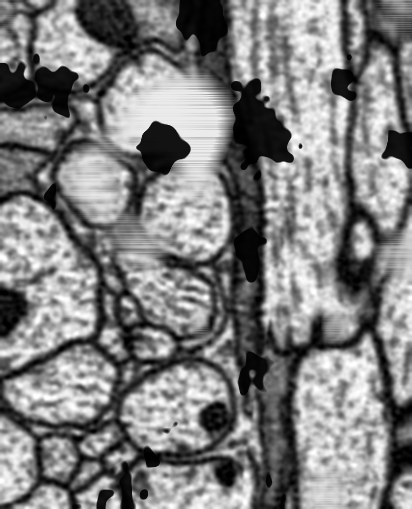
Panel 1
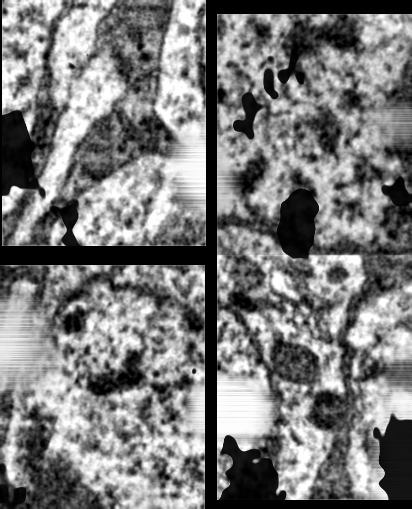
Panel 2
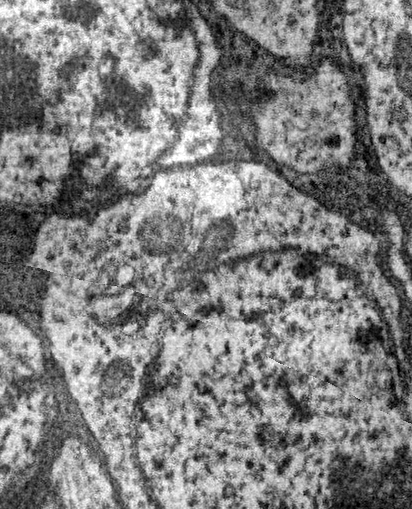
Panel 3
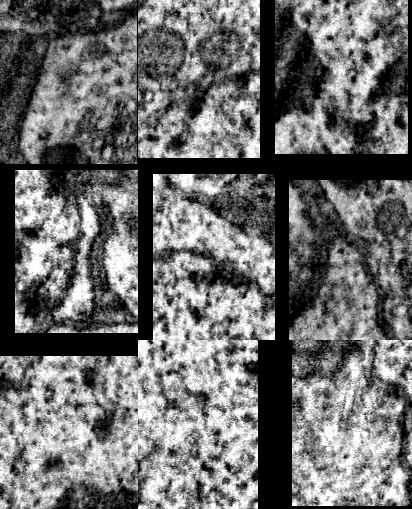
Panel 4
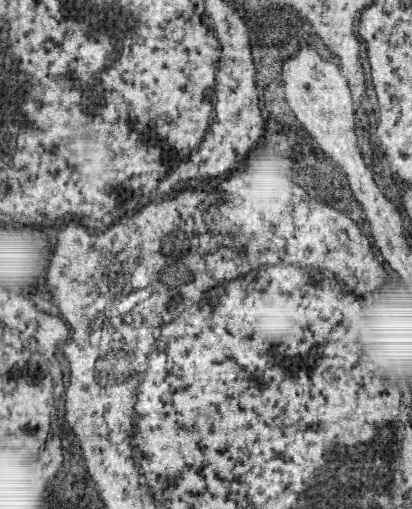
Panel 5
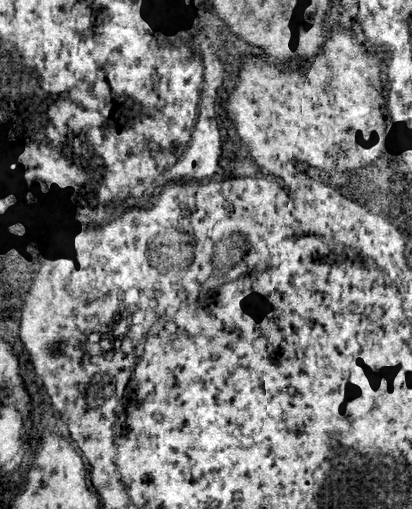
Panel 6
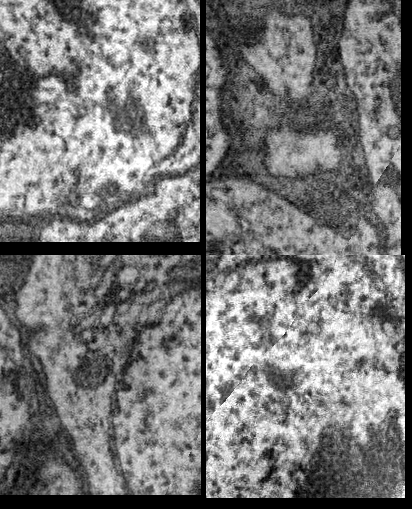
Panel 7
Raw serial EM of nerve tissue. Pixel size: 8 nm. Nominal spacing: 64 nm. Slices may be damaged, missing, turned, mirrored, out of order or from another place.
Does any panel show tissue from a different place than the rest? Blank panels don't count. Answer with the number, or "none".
1

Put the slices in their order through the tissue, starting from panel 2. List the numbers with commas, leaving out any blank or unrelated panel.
2, 5, 7, 3, 6, 4

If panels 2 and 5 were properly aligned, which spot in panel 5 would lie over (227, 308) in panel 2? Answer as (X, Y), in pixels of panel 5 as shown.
(188, 308)

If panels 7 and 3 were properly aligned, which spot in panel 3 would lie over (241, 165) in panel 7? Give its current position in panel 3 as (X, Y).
(247, 149)

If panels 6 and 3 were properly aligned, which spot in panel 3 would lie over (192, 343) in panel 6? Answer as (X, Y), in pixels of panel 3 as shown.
(208, 332)

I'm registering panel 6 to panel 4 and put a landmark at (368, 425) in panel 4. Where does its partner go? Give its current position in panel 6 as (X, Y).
(355, 74)

